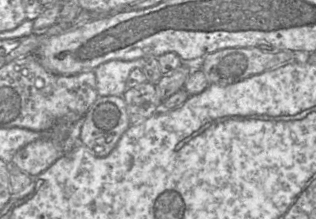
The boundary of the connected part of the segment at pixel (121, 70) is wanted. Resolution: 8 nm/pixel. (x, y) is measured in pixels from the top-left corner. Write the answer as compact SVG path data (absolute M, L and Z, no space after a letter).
M145 58L132 61L111 60L96 67L98 96L123 96L127 89L127 79L133 69L143 69Z

